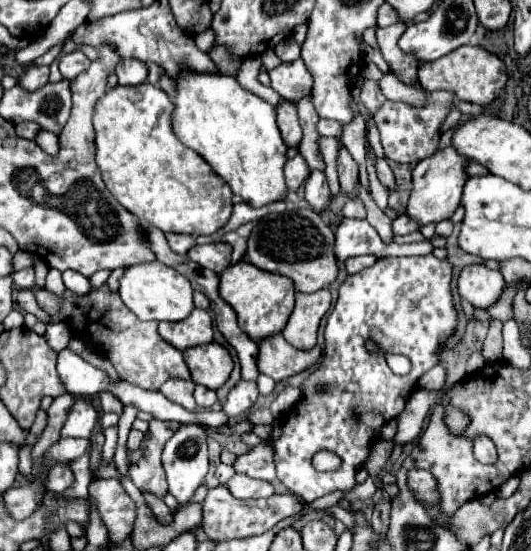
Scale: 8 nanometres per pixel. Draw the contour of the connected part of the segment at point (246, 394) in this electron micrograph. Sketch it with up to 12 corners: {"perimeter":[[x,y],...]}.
{"perimeter":[[240,379],[228,393],[224,413],[244,415],[256,403],[256,381]]}

